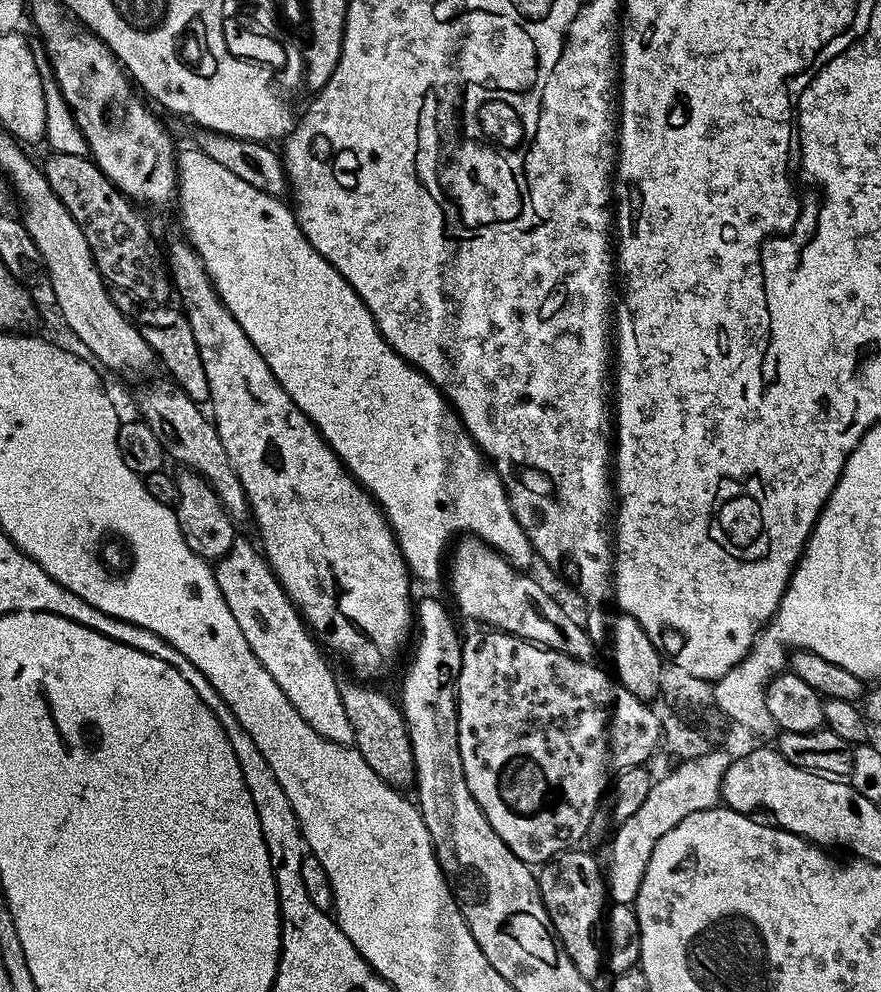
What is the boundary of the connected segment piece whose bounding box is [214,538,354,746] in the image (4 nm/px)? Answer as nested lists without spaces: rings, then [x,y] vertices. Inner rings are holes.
[[[240,538],[232,551],[215,565],[216,581],[226,606],[230,606],[230,614],[234,614],[238,626],[244,631],[246,642],[260,659],[260,665],[270,673],[274,682],[278,682],[301,718],[323,740],[331,740],[341,746],[351,745],[354,737],[344,703],[340,701],[340,688],[332,681],[332,672],[324,665],[297,605],[280,587],[280,581],[269,568],[267,559],[257,549],[256,552],[244,538]]]

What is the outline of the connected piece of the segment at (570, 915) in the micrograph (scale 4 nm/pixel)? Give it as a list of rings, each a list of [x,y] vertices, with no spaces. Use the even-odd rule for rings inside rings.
[[[565,850],[555,857],[543,869],[544,873],[539,873],[538,887],[544,902],[544,907],[548,909],[548,916],[552,920],[553,929],[564,949],[568,952],[568,957],[574,962],[578,971],[591,974],[602,968],[602,950],[600,954],[600,944],[596,941],[596,927],[601,927],[602,913],[605,911],[606,903],[606,876],[602,871],[602,864],[599,864],[588,852],[576,852],[577,850]]]

